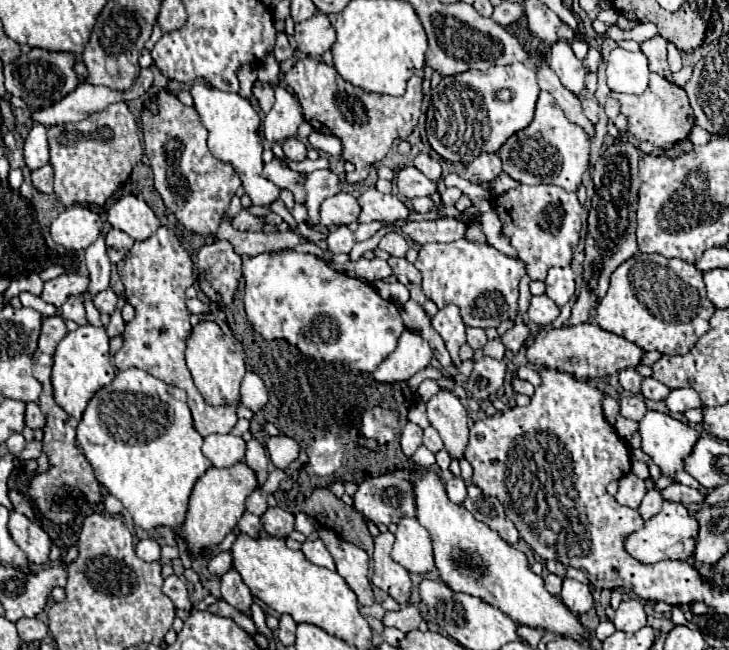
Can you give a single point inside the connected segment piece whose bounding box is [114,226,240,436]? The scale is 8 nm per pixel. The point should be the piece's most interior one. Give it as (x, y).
(156, 272)

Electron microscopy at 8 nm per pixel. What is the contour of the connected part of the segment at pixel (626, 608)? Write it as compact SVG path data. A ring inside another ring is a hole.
M626 600L618 606L616 616L614 616L614 626L616 630L622 632L636 632L642 626L646 626L646 612L644 612L644 604L640 600Z

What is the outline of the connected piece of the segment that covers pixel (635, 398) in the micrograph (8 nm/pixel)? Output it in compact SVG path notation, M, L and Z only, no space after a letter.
M626 394L620 398L620 414L628 420L640 422L642 416L646 414L644 406L644 396L642 394Z

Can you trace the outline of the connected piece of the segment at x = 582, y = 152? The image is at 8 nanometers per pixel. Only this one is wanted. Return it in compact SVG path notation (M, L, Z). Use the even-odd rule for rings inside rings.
M542 90L536 102L534 120L510 136L498 150L498 156L502 160L502 172L520 184L554 184L568 192L576 192L582 184L584 172L590 168L590 140L580 126L572 124L566 118L562 108L554 104L552 96ZM546 144L550 148L546 148Z

